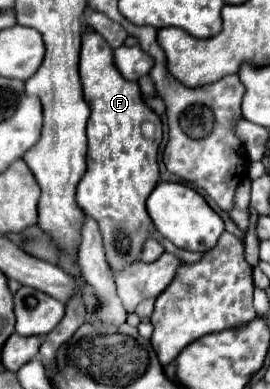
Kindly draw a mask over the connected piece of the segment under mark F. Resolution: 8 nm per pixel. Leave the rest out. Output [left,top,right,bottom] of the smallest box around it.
[76,28,162,268]

